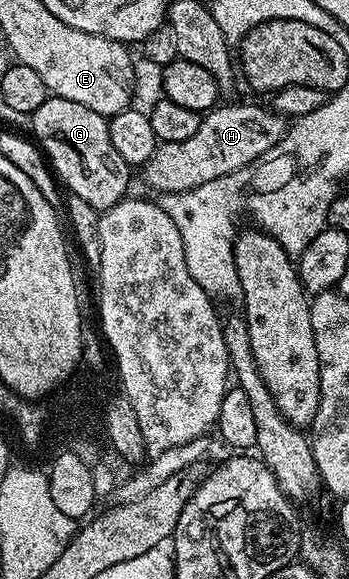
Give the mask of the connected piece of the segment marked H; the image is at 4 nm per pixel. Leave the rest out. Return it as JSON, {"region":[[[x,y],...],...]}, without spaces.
{"region":[[[218,104],[202,116],[199,131],[191,135],[191,139],[182,139],[179,143],[160,142],[151,155],[151,159],[144,165],[145,181],[153,189],[158,189],[158,194],[182,193],[188,189],[199,187],[211,179],[226,177],[237,169],[244,169],[246,165],[253,164],[275,143],[279,143],[286,128],[286,118],[278,117],[272,108],[261,105],[224,105]]]}

